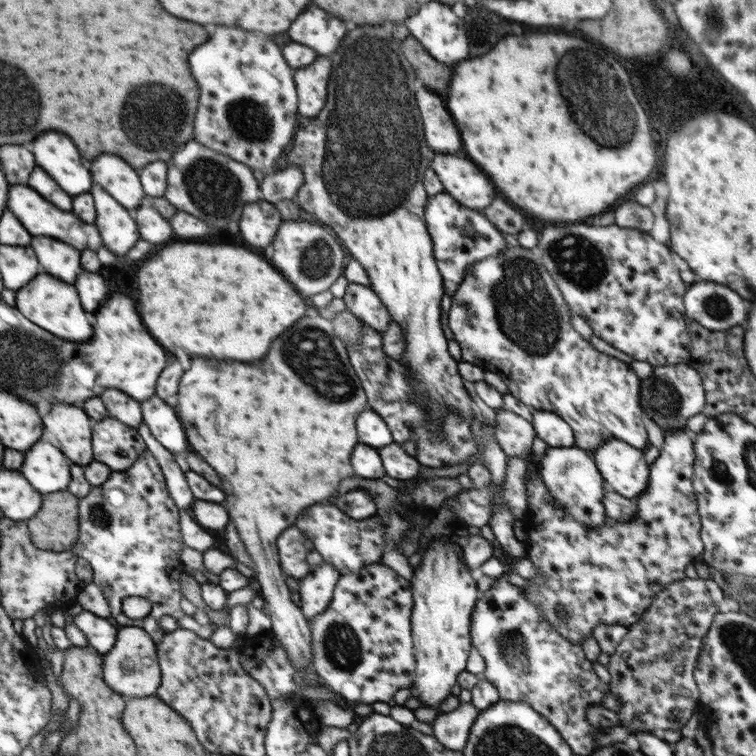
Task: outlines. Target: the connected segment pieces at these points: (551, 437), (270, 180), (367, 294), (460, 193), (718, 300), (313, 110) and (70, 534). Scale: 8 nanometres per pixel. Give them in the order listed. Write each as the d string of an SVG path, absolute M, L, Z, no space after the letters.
M534 410L532 426L549 447L572 447L575 436L572 427L560 415L545 410Z
M288 166L284 170L265 175L259 185L262 198L274 205L278 200L294 200L302 182L304 182L302 170L298 166Z
M349 283L343 300L346 303L346 310L379 333L389 330L393 323L386 305L370 287Z
M436 153L432 158L432 170L445 192L466 208L483 210L496 198L492 182L470 160L454 154Z
M696 279L683 297L685 316L710 331L722 331L746 320L744 300L714 282Z
M318 55L311 65L294 70L294 86L301 118L314 118L324 108L328 97L331 63L330 56Z
M69 490L46 493L41 512L28 520L33 542L42 550L72 550L79 534L80 502Z

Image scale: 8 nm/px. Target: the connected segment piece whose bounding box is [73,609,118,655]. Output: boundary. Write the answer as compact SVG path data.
M83 610L74 617L74 624L86 635L89 645L100 654L105 655L114 648L116 642L116 626L106 618L101 618L90 611Z

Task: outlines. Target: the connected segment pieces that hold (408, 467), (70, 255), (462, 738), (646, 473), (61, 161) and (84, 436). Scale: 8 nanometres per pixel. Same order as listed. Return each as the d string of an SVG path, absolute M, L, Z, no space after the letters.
M392 442L388 446L380 447L378 454L385 474L395 480L412 480L419 474L422 465L398 443Z
M34 238L34 250L38 250L38 258L42 258L42 268L64 282L74 282L76 276L82 272L80 266L80 252L66 242L54 238Z
M471 702L461 703L449 713L438 714L431 724L433 738L447 750L463 751L478 715L479 710Z
M608 439L590 455L606 486L638 504L638 497L650 481L650 468L642 449L620 439Z
M46 132L34 140L32 152L36 156L36 164L42 170L50 170L50 174L62 182L62 190L68 194L76 196L90 190L90 172L82 164L78 148L66 134Z
M56 404L46 416L46 432L52 434L70 460L85 467L96 460L93 454L93 421L84 408Z

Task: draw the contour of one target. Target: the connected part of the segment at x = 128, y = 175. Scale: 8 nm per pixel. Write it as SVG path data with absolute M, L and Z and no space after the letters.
M98 156L94 160L94 178L98 178L98 184L106 186L126 208L136 208L144 196L138 174L118 156Z

